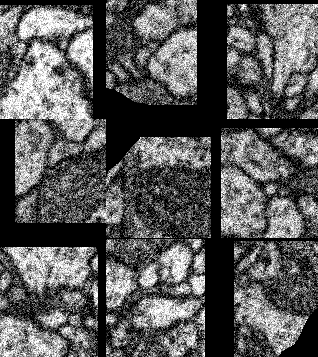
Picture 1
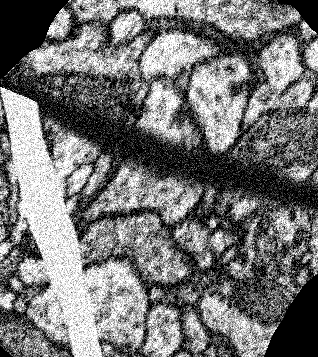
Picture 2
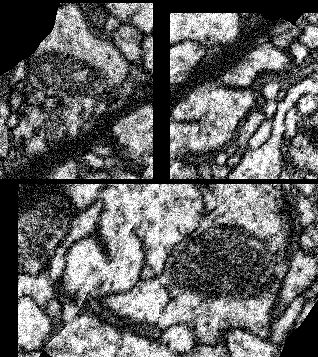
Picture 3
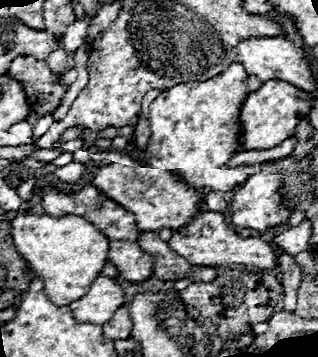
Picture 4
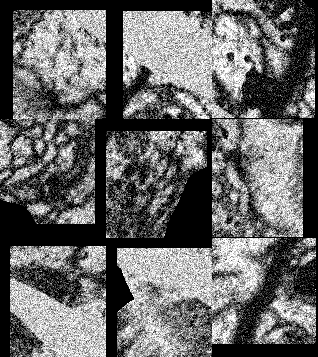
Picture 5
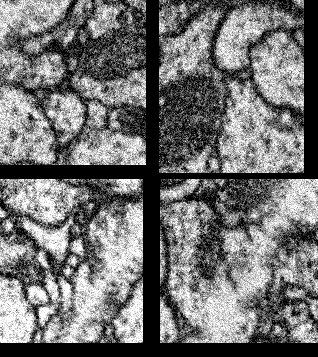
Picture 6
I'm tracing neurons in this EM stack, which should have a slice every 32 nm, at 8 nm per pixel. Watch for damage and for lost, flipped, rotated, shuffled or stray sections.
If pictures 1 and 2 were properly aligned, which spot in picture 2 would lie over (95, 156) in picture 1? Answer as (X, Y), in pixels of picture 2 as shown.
(292, 112)

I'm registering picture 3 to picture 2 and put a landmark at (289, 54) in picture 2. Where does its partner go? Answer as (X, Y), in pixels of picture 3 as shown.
(22, 329)

